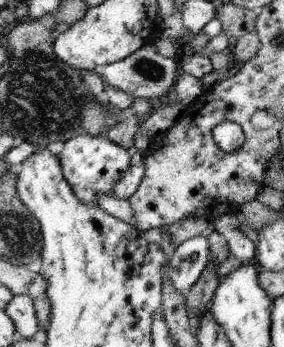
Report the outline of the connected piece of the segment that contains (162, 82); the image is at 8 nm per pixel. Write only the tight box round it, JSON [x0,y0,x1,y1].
[94,41,181,102]

